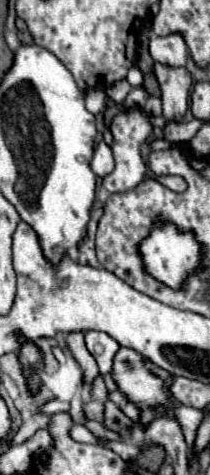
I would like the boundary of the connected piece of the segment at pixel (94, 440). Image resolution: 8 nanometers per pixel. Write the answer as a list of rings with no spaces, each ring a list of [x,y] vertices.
[[[76,424],[70,431],[71,437],[81,443],[98,444],[98,438],[93,435],[84,425]]]

